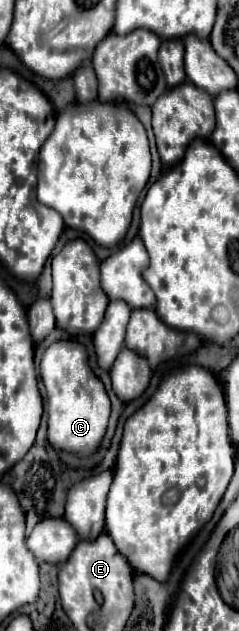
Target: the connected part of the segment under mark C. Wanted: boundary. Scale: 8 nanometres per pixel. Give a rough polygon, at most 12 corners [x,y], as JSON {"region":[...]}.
{"region":[[75,341],[39,365],[53,449],[93,455],[111,403]]}

